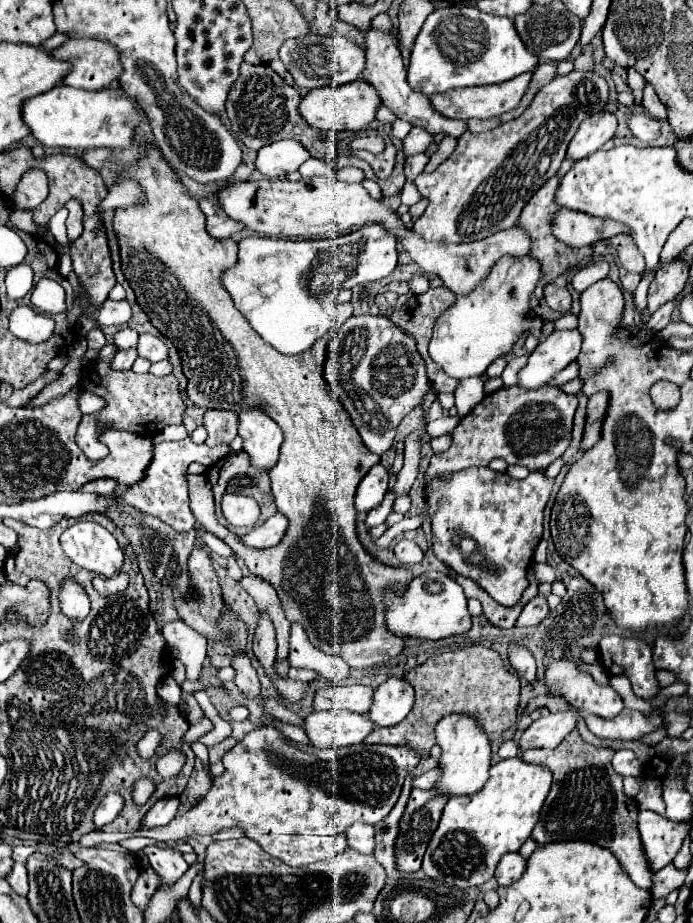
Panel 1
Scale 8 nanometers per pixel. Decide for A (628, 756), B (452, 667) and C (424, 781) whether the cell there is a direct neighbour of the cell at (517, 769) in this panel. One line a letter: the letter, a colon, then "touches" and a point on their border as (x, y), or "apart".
A: apart
B: apart
C: apart

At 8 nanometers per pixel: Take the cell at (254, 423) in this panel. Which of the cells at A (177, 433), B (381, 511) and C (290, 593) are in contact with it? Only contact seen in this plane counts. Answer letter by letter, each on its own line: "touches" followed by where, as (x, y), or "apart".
A: apart
B: apart
C: touches (275, 423)

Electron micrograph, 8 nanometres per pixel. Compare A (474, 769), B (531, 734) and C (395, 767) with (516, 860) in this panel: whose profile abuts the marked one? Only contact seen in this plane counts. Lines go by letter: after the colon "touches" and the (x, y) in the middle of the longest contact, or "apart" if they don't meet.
A: apart
B: apart
C: apart

